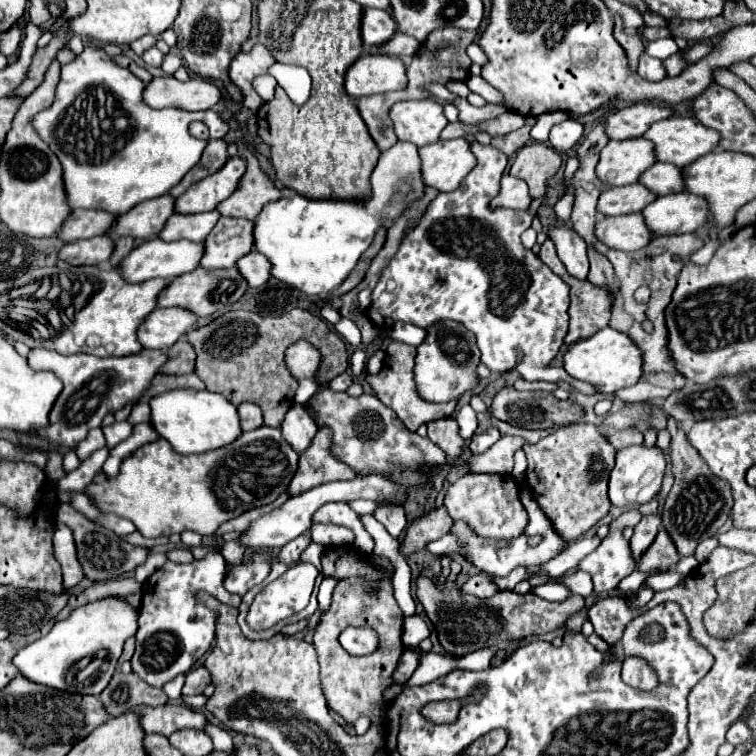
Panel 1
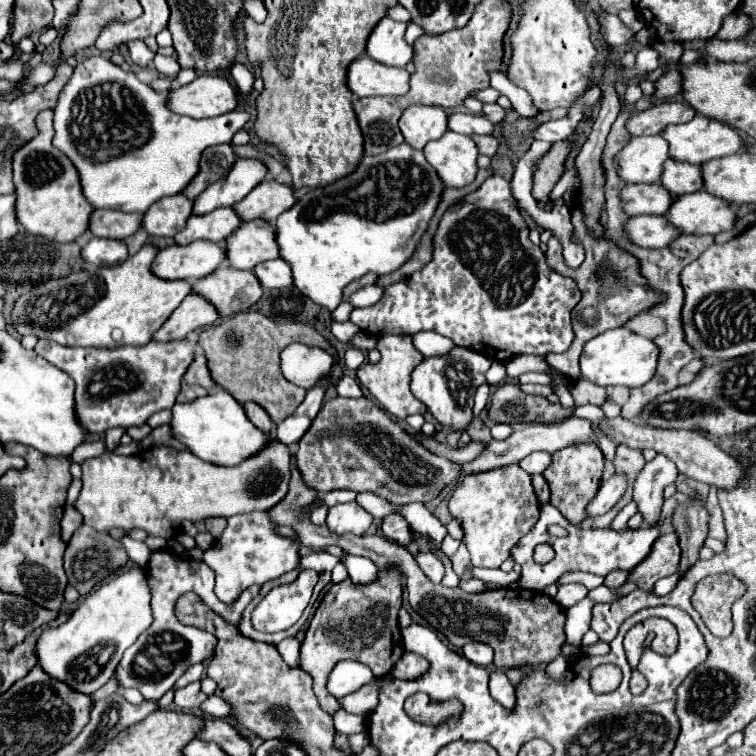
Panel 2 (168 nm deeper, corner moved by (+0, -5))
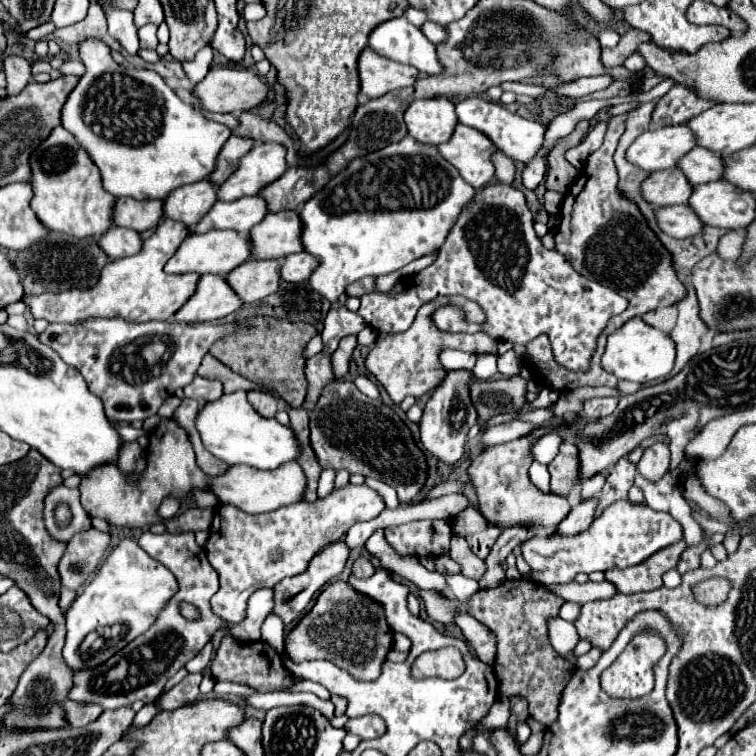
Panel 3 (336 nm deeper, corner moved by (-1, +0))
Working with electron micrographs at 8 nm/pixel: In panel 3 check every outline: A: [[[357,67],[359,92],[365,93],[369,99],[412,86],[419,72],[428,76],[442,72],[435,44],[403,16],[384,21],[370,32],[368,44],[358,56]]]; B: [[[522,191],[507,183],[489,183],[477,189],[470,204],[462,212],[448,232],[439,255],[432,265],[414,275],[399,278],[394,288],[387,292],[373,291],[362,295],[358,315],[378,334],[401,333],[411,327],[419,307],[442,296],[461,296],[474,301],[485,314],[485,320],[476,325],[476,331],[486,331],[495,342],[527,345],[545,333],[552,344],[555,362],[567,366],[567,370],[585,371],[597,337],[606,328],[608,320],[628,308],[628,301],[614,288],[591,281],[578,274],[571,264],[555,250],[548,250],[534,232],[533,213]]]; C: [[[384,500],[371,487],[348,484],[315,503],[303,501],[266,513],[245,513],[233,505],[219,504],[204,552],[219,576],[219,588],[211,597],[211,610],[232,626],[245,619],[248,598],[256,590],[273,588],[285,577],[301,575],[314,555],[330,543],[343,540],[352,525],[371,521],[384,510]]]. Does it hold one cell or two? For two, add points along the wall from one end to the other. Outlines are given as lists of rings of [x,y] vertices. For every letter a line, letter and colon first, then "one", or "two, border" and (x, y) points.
A: two, border (367, 46), (380, 55), (385, 55), (397, 62), (410, 64), (419, 71)
B: one
C: one

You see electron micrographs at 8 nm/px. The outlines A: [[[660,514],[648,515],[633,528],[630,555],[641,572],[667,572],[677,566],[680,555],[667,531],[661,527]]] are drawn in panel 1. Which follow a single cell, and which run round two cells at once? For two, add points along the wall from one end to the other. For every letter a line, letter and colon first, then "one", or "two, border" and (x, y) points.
A: two, border (661, 527), (651, 544), (640, 557), (637, 565)

